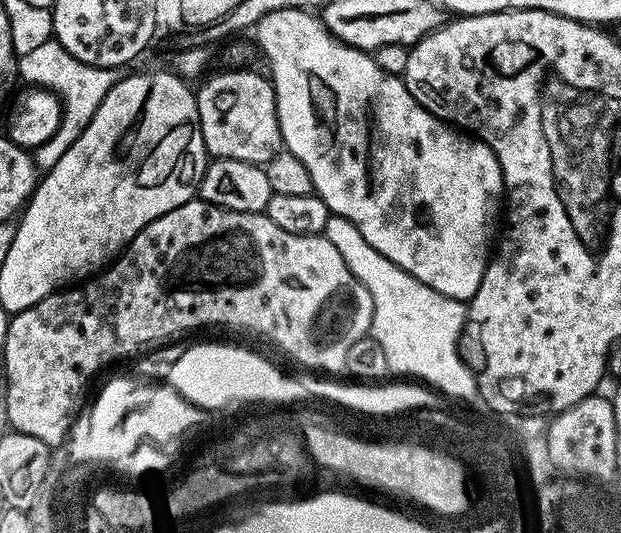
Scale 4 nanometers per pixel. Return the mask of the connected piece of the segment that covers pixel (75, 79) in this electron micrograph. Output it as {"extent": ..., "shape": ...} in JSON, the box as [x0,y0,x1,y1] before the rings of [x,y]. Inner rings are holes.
{"extent":[18,40,124,170],"shape":[[[50,40],[41,43],[36,50],[18,57],[18,74],[26,84],[37,86],[53,92],[61,104],[62,116],[59,126],[42,145],[33,149],[34,167],[39,170],[48,170],[68,154],[68,146],[84,134],[88,122],[96,114],[100,102],[104,102],[104,94],[116,86],[116,82],[122,79],[124,72],[122,68],[105,68],[104,66],[88,66],[88,62],[80,62],[80,58],[72,58],[64,46],[60,46],[57,40]]]}

